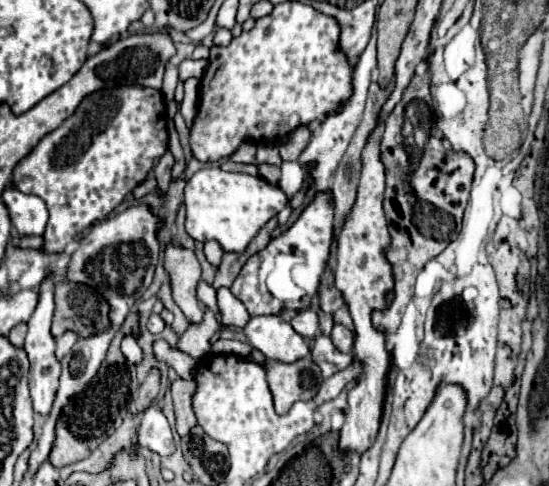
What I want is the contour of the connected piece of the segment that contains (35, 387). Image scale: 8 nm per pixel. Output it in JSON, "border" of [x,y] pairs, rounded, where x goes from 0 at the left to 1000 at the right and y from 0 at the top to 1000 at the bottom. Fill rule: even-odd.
{"border":[[[86,566],[75,586],[71,586],[71,623],[64,632],[64,644],[60,652],[53,656],[49,673],[49,693],[46,693],[46,726],[49,726],[49,739],[56,747],[53,755],[53,809],[56,809],[56,825],[60,825],[60,842],[75,854],[89,854],[93,837],[97,837],[97,825],[100,825],[100,809],[104,809],[104,796],[107,796],[107,772],[111,772],[111,751],[104,743],[104,735],[97,730],[97,689],[93,689],[93,656],[97,656],[97,586],[100,586],[100,574],[97,566]]]}

